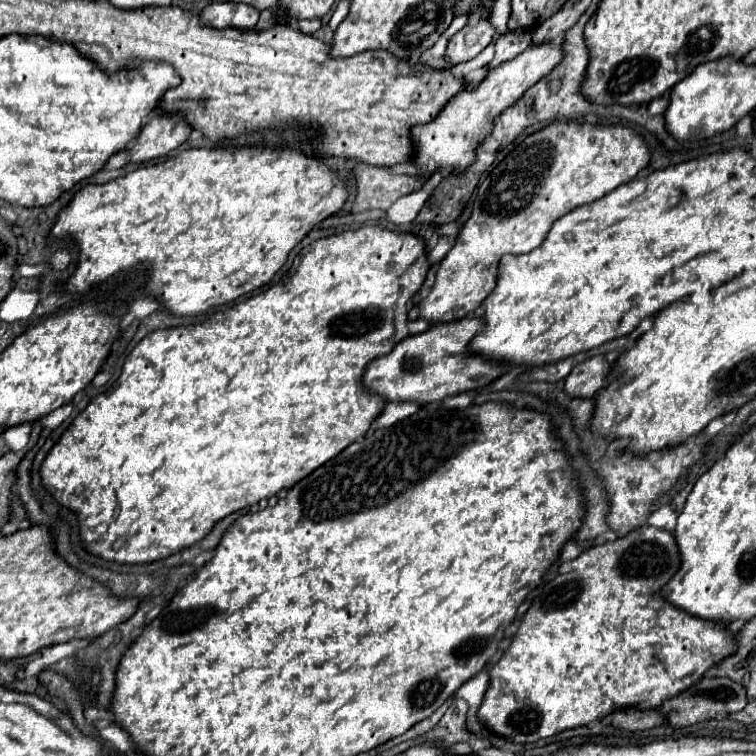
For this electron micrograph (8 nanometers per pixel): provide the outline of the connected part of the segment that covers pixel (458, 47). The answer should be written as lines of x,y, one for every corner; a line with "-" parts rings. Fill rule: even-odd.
480,19
478,25
466,25
450,39
446,47
448,63
458,65
474,59
492,41
492,37
494,37
494,27
486,19

